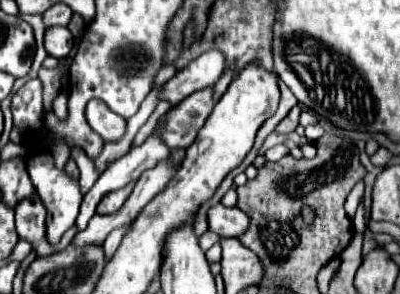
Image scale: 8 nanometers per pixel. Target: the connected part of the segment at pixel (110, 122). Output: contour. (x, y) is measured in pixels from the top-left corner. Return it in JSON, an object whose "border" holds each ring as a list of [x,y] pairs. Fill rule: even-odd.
{"border":[[[93,99],[85,107],[87,121],[95,133],[99,133],[105,141],[117,141],[125,131],[125,119],[113,113],[103,101]]]}

